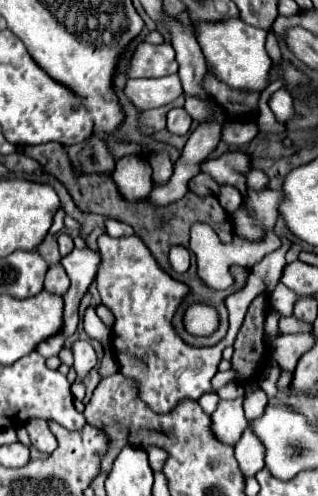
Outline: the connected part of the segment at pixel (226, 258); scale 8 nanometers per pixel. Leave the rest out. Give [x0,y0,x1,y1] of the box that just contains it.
[189,223,281,289]

